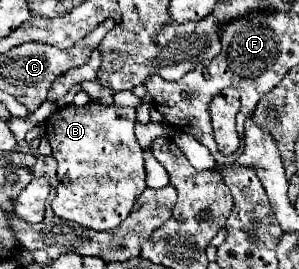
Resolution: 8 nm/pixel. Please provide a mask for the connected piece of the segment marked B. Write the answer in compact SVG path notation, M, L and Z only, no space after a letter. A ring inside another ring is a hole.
M90 102L86 106L62 106L50 114L46 120L46 138L52 146L52 156L58 160L58 190L52 200L52 210L64 220L72 220L80 226L94 230L116 228L132 210L136 198L146 188L146 172L142 148L134 136L136 110L120 106L102 106Z

